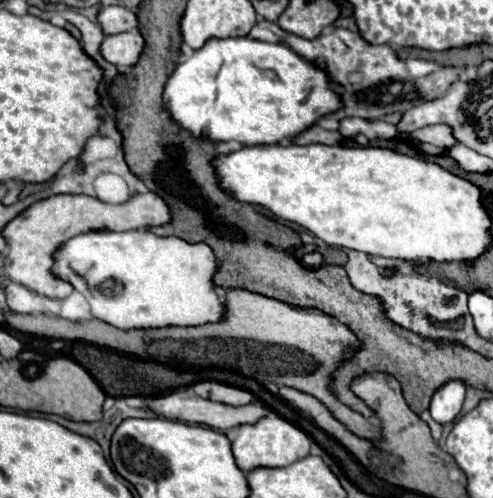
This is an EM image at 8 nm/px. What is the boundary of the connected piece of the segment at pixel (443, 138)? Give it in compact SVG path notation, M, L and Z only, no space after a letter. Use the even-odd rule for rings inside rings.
M430 125L424 129L418 129L414 133L414 139L420 143L430 143L442 149L450 149L454 145L458 145L456 137L452 137L452 129L448 129L448 125Z

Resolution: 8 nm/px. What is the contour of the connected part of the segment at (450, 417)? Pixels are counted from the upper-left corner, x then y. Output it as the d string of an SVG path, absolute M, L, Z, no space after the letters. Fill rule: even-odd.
M452 379L444 385L440 385L440 389L436 389L432 403L430 403L430 413L438 423L450 423L456 419L456 415L462 409L464 403L464 395L466 395L466 385L458 379Z

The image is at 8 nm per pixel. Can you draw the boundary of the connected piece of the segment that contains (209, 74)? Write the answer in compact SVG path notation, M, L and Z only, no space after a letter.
M250 37L210 39L190 59L178 63L164 89L164 105L192 135L208 137L212 141L242 141L246 145L280 143L314 125L320 117L340 109L340 97L328 81L328 73L312 61L306 61L288 45L274 45L254 41Z

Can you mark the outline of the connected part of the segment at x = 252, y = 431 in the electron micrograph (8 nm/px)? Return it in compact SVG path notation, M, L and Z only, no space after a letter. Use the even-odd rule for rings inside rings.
M268 415L260 419L256 425L240 425L238 427L238 437L232 441L232 451L236 457L236 465L248 473L248 469L258 469L258 467L288 467L306 455L310 455L310 445L312 439L294 423L280 415Z

